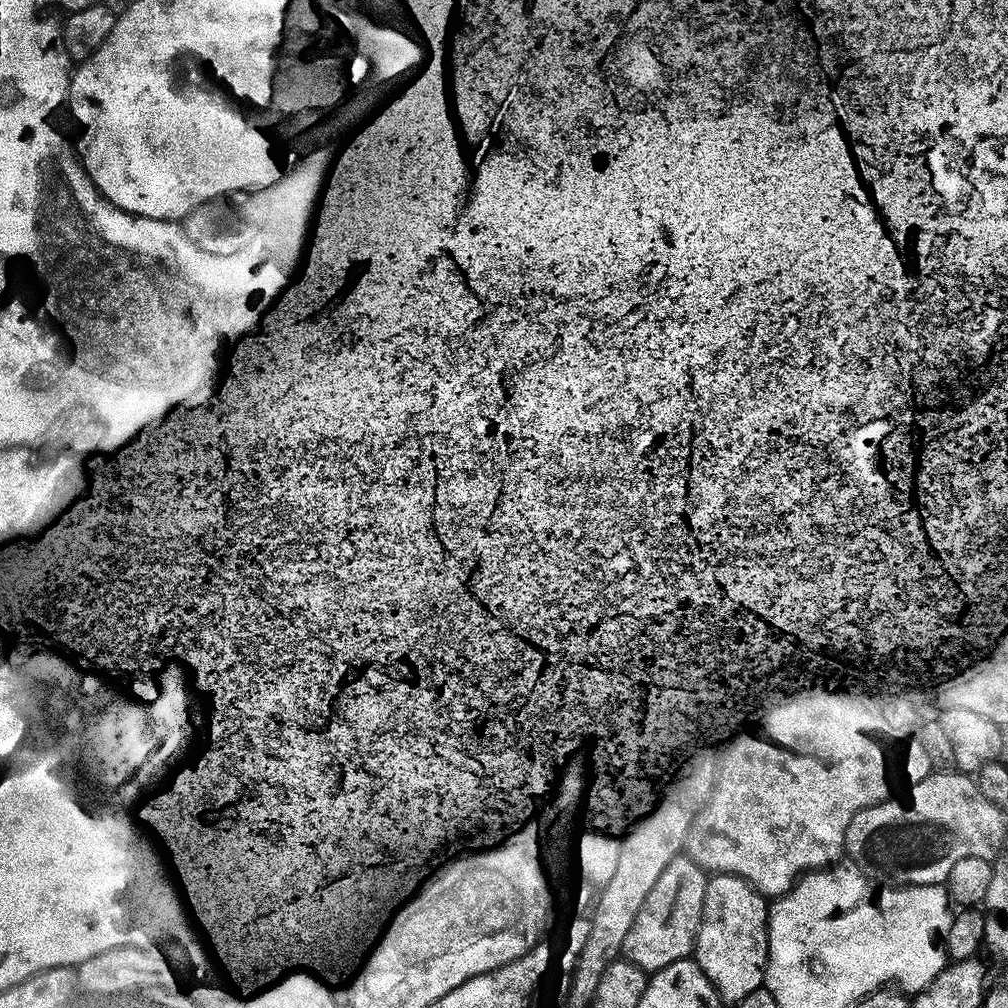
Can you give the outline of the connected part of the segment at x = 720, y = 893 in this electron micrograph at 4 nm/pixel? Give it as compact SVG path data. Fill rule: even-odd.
M713 875L708 881L706 906L694 959L716 987L725 1005L738 1006L768 979L769 901L750 882L737 876Z

